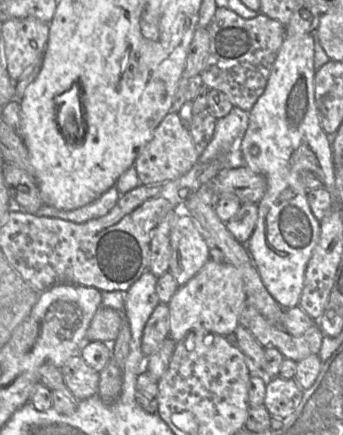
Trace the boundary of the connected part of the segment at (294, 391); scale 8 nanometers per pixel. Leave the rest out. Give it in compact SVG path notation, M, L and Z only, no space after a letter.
M280 376L268 379L264 405L271 416L284 419L296 410L303 391L295 379Z

